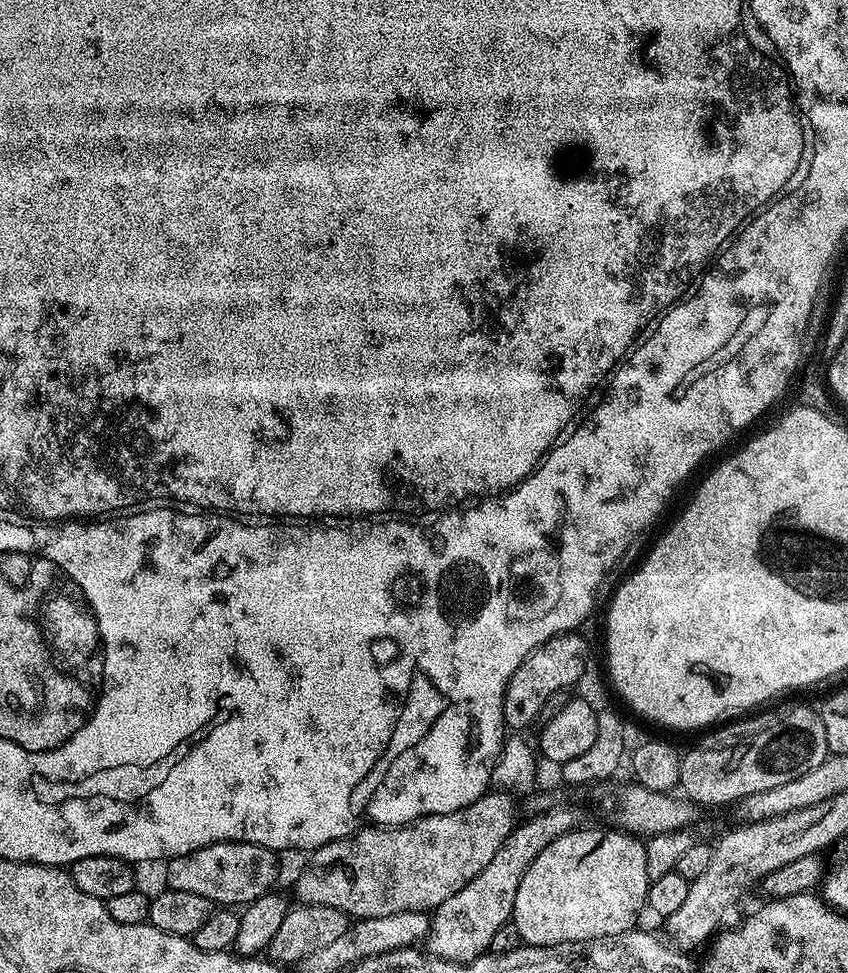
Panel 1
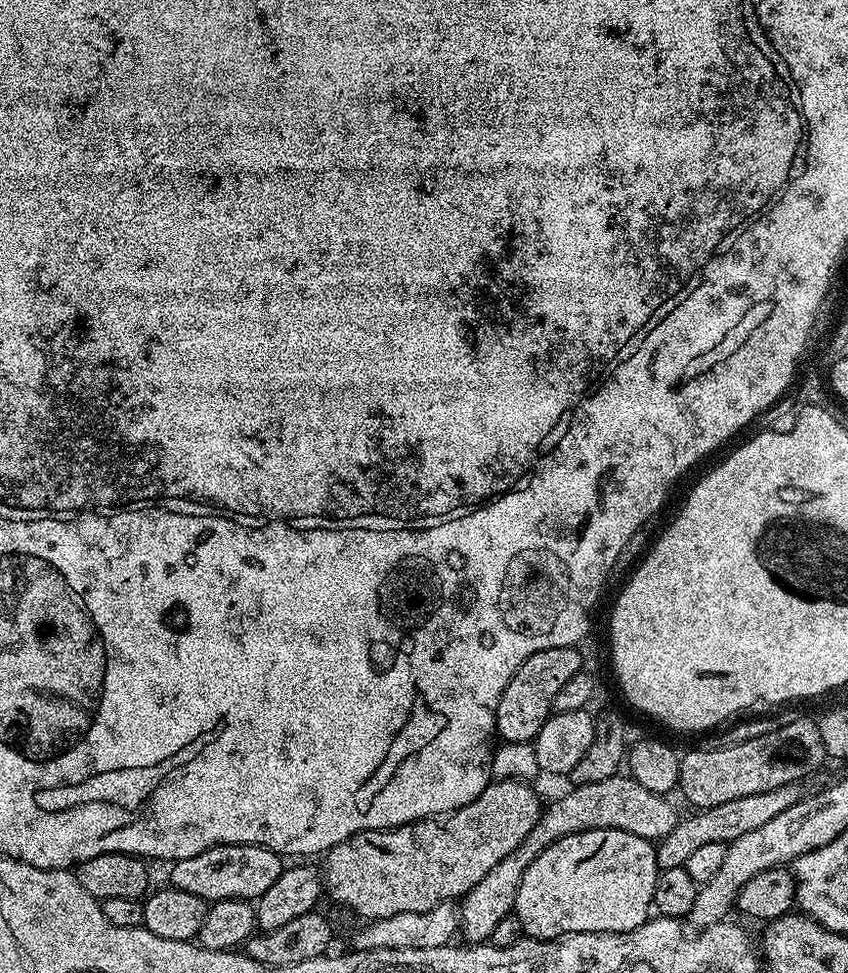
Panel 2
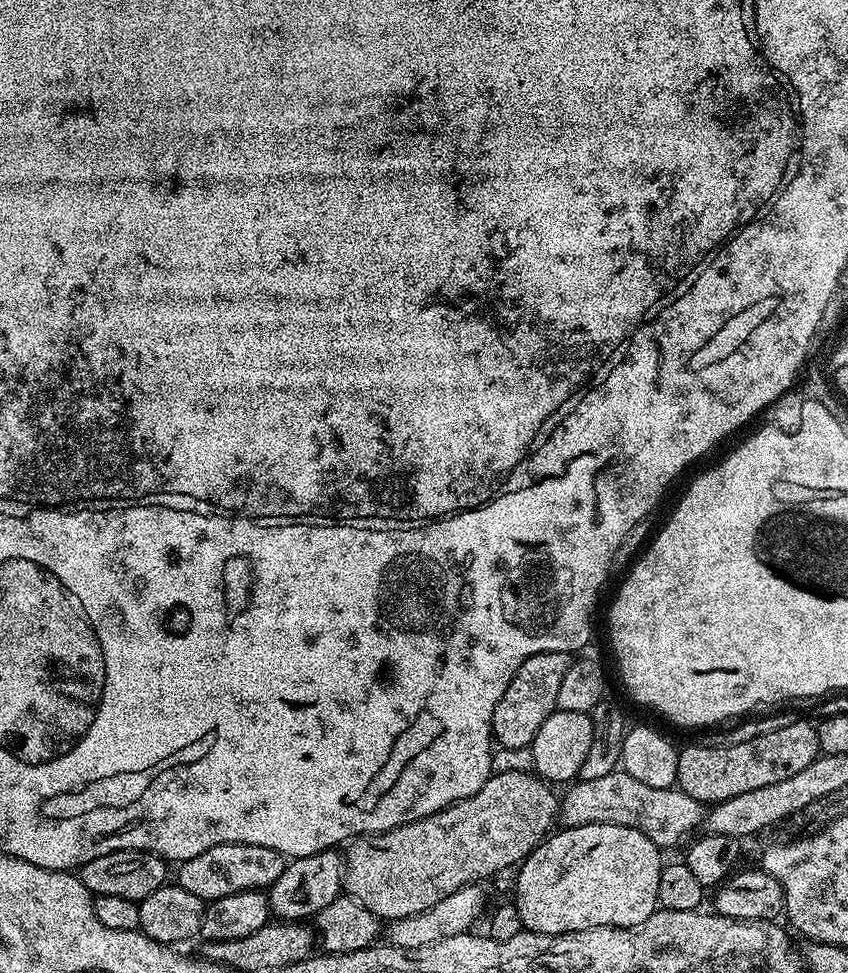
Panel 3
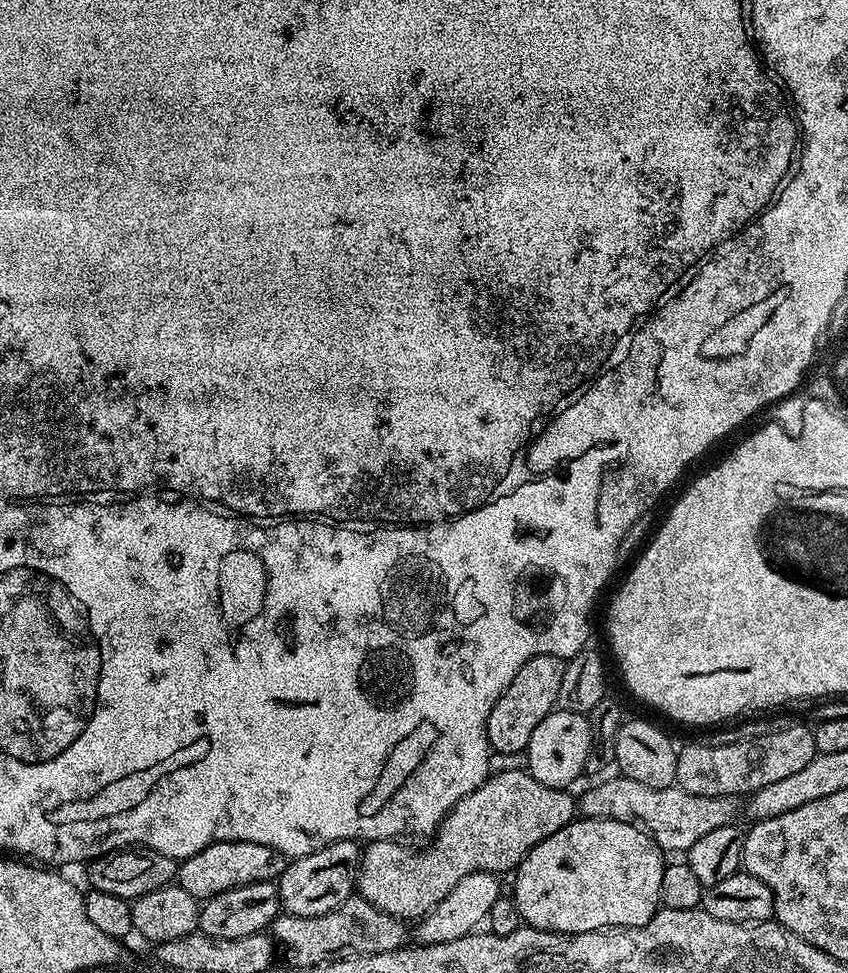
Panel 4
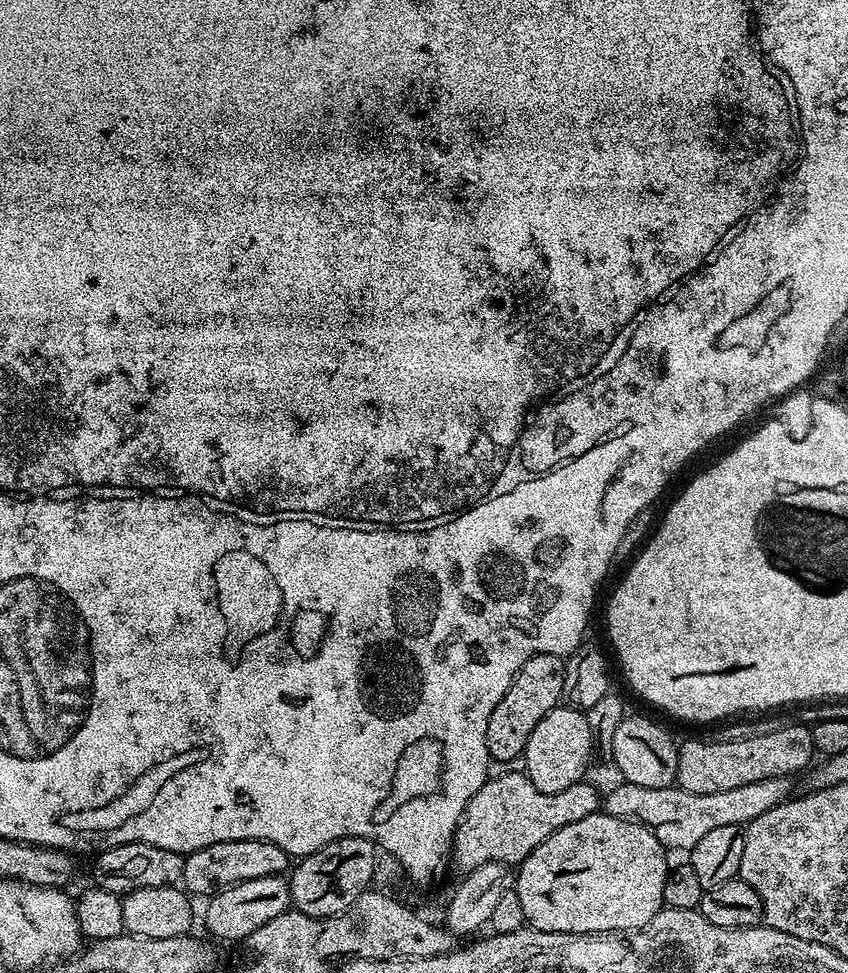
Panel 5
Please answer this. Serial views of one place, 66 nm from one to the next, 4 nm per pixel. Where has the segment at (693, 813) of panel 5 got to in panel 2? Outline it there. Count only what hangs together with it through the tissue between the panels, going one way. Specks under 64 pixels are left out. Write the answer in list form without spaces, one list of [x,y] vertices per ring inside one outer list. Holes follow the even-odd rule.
[[[617,774],[610,778],[602,778],[602,782],[578,784],[565,796],[560,796],[552,805],[545,807],[540,814],[540,820],[518,842],[518,846],[478,886],[474,886],[459,901],[458,928],[463,939],[468,942],[488,942],[494,934],[494,926],[502,922],[502,918],[513,915],[518,886],[522,886],[522,874],[526,874],[526,866],[542,854],[554,842],[566,838],[569,834],[578,834],[586,830],[626,830],[630,834],[638,834],[642,838],[659,842],[664,836],[674,830],[678,821],[676,808],[668,801],[667,795],[646,790],[646,786],[638,786],[638,782],[627,774]]]

